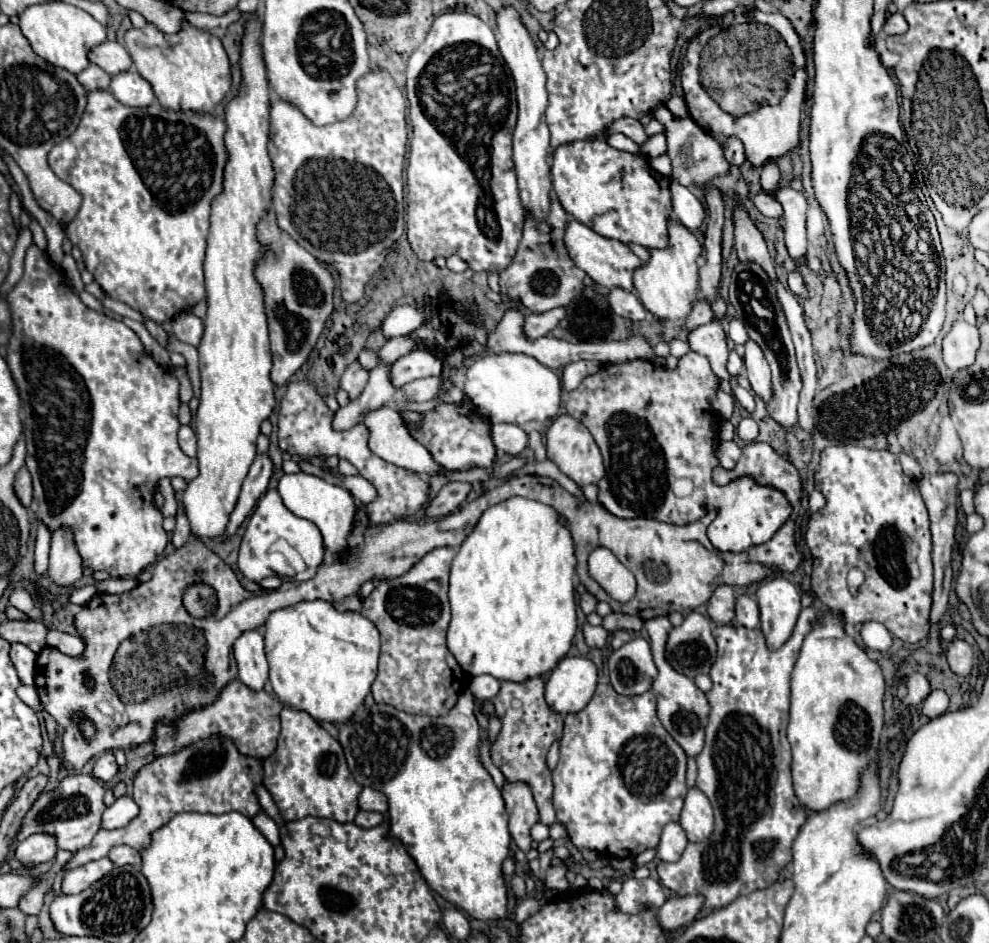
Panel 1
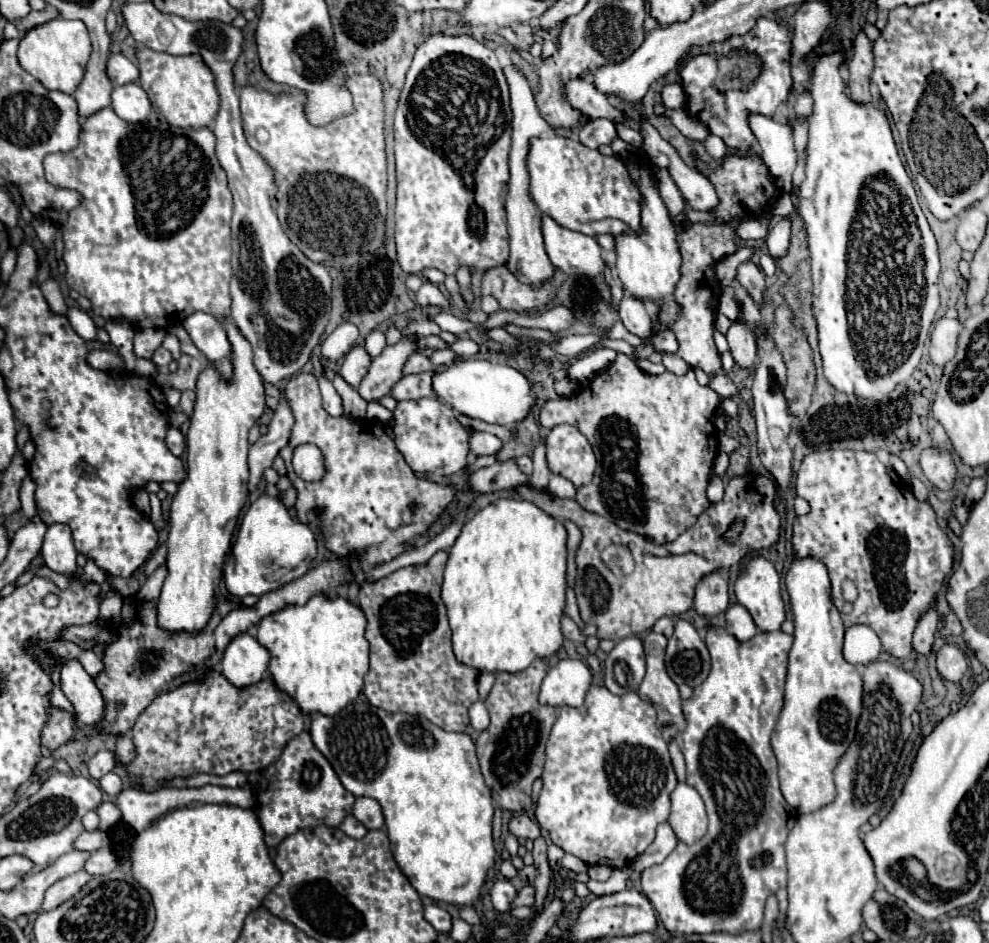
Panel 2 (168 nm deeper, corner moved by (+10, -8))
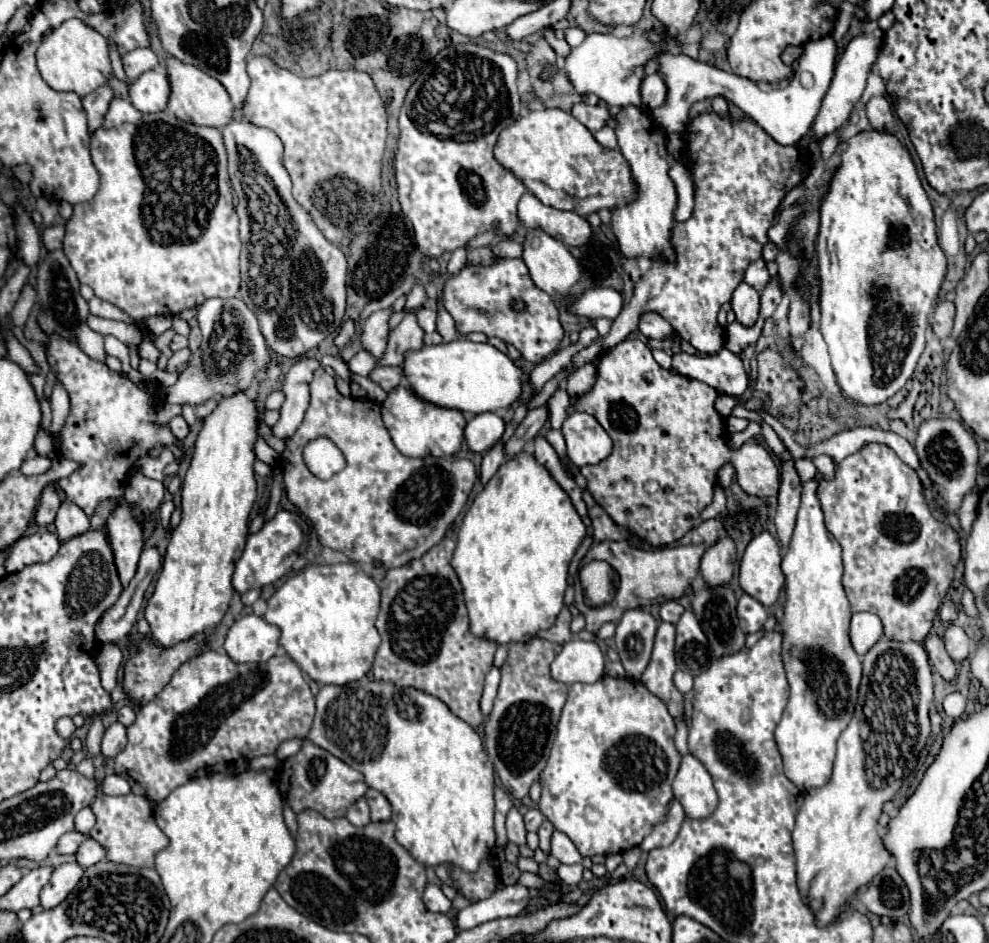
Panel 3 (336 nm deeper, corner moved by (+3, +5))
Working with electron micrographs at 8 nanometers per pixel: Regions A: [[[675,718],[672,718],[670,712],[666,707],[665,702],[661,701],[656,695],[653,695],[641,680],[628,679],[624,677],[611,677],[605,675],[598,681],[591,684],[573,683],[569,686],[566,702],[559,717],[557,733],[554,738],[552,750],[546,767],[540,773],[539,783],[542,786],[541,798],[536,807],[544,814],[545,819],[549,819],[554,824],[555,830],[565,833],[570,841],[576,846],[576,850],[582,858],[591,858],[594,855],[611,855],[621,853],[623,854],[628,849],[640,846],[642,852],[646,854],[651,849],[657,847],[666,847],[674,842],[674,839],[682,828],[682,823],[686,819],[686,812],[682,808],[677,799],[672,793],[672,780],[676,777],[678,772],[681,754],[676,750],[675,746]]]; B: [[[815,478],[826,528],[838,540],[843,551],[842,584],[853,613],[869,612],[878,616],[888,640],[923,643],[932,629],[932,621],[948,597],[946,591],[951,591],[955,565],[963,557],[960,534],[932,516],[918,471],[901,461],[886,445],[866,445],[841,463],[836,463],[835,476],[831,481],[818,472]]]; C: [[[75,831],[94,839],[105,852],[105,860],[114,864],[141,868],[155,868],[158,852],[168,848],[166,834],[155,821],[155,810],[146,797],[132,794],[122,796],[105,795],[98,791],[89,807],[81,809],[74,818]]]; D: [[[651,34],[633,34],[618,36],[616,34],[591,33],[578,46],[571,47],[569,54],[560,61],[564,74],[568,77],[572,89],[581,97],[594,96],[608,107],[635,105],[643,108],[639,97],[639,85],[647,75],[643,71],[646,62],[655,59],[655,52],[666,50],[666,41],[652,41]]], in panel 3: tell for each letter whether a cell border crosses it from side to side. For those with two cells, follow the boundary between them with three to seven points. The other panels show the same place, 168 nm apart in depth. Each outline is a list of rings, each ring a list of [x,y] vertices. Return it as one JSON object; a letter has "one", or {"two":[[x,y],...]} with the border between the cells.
{"A":{"two":[[674,797],[667,804],[662,819],[650,828],[639,843],[640,845]]},"B":"one","C":{"two":[[90,806],[89,808],[94,816],[94,823],[87,834]]},"D":"one"}

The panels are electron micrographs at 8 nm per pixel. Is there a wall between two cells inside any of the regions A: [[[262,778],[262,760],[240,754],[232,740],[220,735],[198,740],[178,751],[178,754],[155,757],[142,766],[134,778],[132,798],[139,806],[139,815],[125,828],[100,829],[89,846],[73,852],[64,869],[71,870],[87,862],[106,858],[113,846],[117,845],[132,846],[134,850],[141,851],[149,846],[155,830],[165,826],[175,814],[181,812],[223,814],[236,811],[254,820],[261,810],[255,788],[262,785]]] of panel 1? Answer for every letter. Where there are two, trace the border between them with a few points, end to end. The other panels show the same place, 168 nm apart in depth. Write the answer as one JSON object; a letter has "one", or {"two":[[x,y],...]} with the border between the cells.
{"A":"one"}

